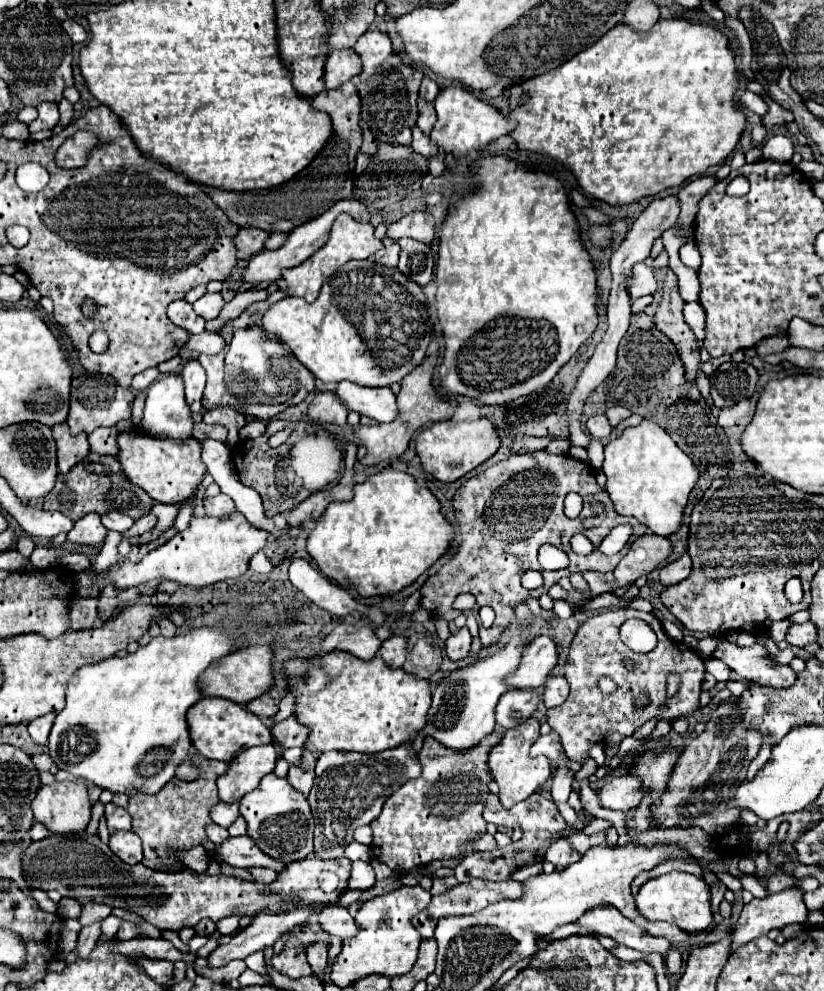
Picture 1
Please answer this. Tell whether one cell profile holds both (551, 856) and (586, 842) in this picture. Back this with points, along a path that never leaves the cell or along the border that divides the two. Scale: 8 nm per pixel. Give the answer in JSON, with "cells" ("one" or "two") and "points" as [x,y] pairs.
{"cells":"two","points":[[568,837],[568,839],[571,841],[571,844],[582,855]]}

